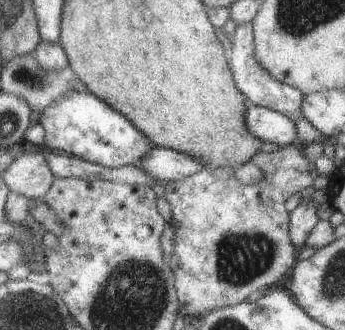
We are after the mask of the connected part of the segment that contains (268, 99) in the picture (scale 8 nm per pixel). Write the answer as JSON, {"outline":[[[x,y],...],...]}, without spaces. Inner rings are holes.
{"outline":[[[251,21],[240,23],[235,26],[234,34],[232,34],[232,38],[230,38],[231,44],[228,50],[228,56],[230,56],[230,58],[228,58],[228,66],[230,66],[230,72],[232,72],[234,86],[236,86],[238,92],[244,96],[244,104],[246,104],[246,106],[256,104],[259,107],[264,107],[283,114],[295,123],[295,121],[301,117],[300,105],[303,94],[291,86],[274,80],[274,77],[271,77],[258,64],[258,61],[252,57],[252,31]]]}

